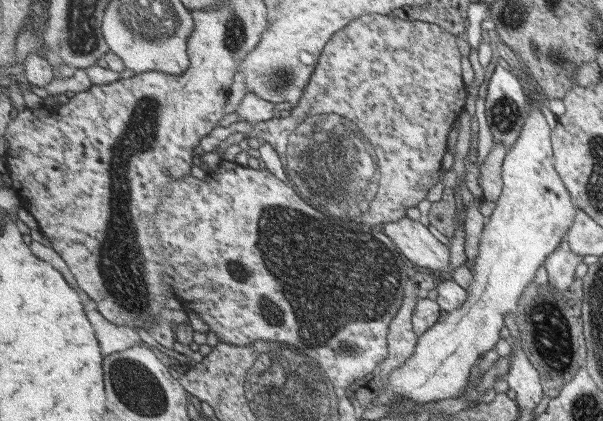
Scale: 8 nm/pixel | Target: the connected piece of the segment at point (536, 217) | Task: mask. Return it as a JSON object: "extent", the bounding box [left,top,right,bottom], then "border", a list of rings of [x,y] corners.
{"extent":[376,103,575,405],"border":[[[529,103],[529,112],[518,139],[510,149],[506,149],[503,157],[501,167],[503,188],[495,201],[496,207],[484,219],[484,226],[478,238],[478,256],[470,269],[472,282],[464,293],[466,300],[462,301],[460,308],[440,315],[434,325],[417,337],[416,346],[410,358],[406,359],[402,367],[388,375],[386,379],[389,381],[385,387],[379,387],[381,400],[376,397],[377,404],[384,402],[391,405],[402,398],[426,403],[462,395],[468,383],[470,367],[485,351],[494,348],[499,338],[500,328],[503,326],[504,315],[514,314],[518,299],[530,283],[528,279],[534,277],[540,263],[544,263],[546,256],[556,249],[567,234],[575,216],[574,207],[572,207],[573,201],[570,201],[572,196],[562,183],[561,176],[556,175],[556,168],[552,167],[550,132],[551,129],[546,124],[544,116],[534,109],[532,103]]]}

